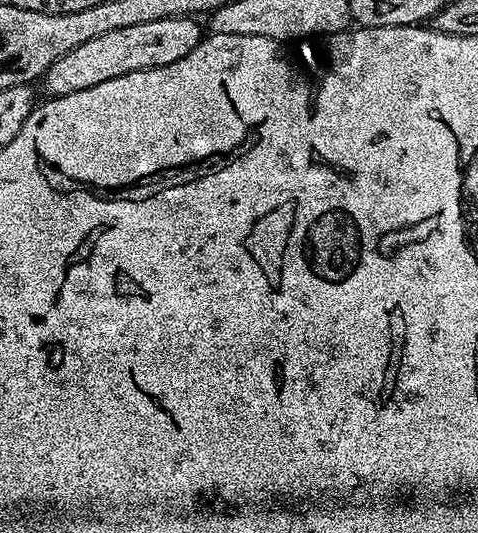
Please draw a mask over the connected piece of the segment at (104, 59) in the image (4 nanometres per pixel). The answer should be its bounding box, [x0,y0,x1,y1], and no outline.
[43,16,203,98]

